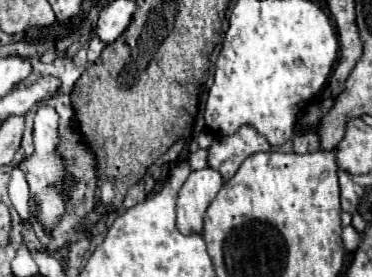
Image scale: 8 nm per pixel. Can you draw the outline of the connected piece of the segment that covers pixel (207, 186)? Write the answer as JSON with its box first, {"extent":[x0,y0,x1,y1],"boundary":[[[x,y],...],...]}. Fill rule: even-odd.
{"extent":[177,167,223,233],"boundary":[[[211,167],[191,171],[177,197],[177,229],[181,233],[203,231],[203,215],[221,185],[223,177]]]}

